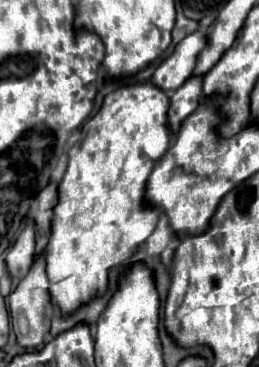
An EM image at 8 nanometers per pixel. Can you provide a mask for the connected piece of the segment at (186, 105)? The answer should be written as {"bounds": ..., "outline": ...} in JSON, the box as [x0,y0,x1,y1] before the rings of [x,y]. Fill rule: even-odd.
{"bounds":[169,75,203,133],"outline":[[[191,75],[181,87],[175,89],[169,109],[169,127],[173,133],[177,133],[183,119],[195,111],[201,97],[203,97],[203,77]]]}

